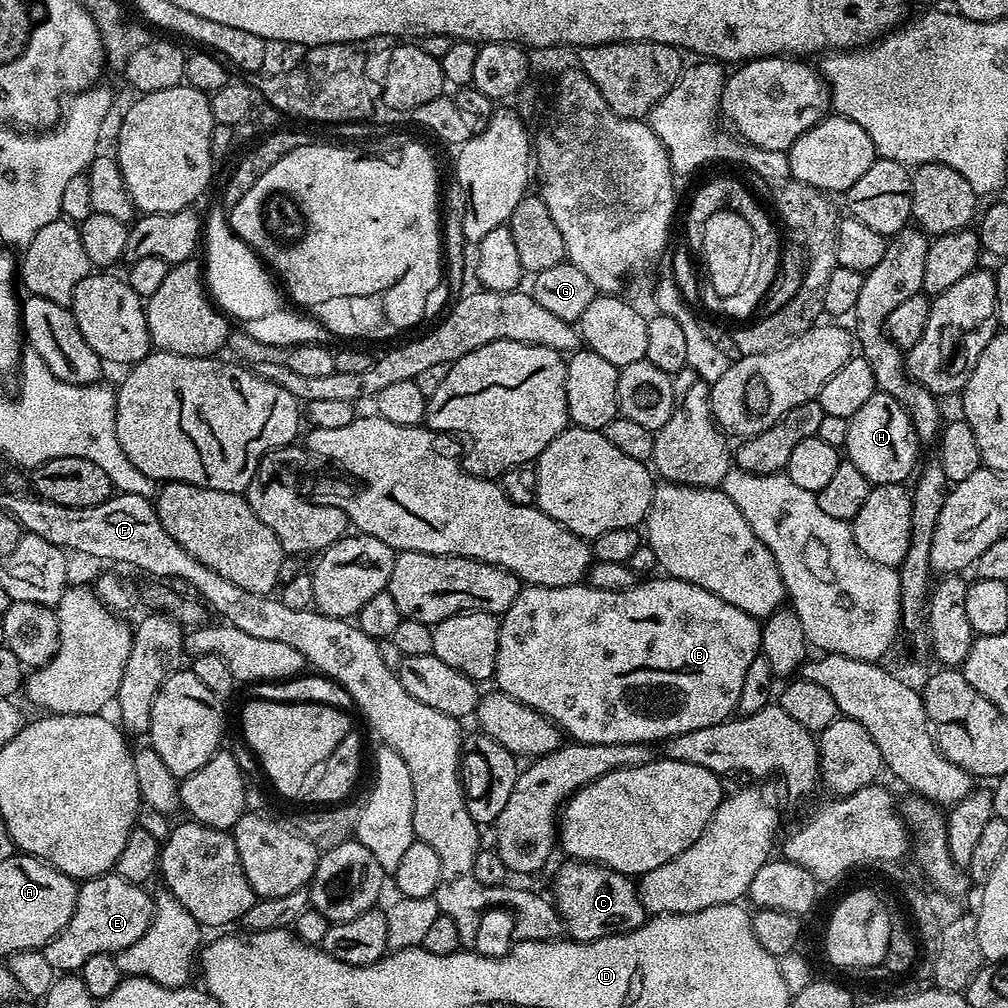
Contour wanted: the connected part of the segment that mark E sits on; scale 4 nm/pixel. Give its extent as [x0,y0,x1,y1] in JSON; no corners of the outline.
[42,874,154,974]

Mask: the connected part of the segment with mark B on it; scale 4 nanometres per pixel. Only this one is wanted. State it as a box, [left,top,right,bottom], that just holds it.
[495,578,761,744]

